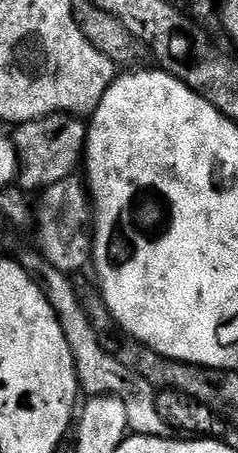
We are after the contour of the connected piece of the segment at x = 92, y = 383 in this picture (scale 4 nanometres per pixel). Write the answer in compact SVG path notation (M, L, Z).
M39 250L31 251L32 252L24 252L21 256L18 256L18 262L29 272L30 275L32 275L32 279L39 284L42 291L46 294L50 306L56 312L58 322L62 326L62 332L66 334L66 342L74 354L76 377L80 380L81 389L83 389L85 393L88 392L87 395L89 397L116 396L120 399L122 406L126 406L126 418L128 419L129 429L131 429L135 435L171 437L174 429L172 429L162 418L162 414L158 414L158 406L156 405L157 389L152 388L150 382L146 382L146 378L138 378L138 374L133 374L131 370L126 370L126 366L122 366L122 362L118 362L116 356L107 352L107 350L100 345L98 334L94 334L94 326L90 326L90 318L86 318L86 310L82 310L82 302L78 298L75 283L70 279L69 273L55 268Z

